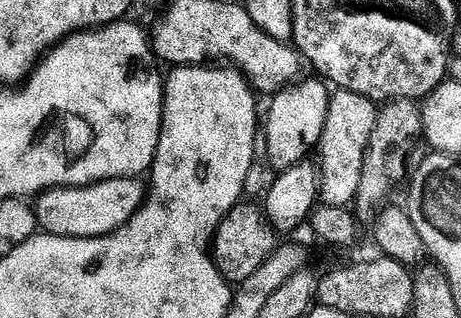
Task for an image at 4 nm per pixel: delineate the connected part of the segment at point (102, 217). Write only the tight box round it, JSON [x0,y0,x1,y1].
[36,176,148,240]

